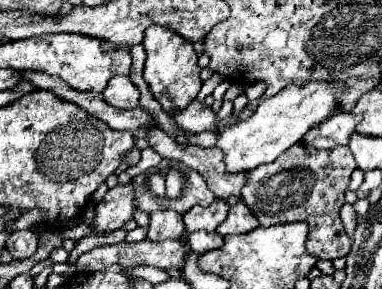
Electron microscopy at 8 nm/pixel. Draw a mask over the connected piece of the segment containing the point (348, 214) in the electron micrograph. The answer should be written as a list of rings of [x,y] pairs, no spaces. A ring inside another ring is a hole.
[[[345,203],[340,211],[340,218],[345,227],[345,231],[350,237],[351,243],[353,242],[354,231],[356,228],[356,216],[357,213],[353,205]]]

